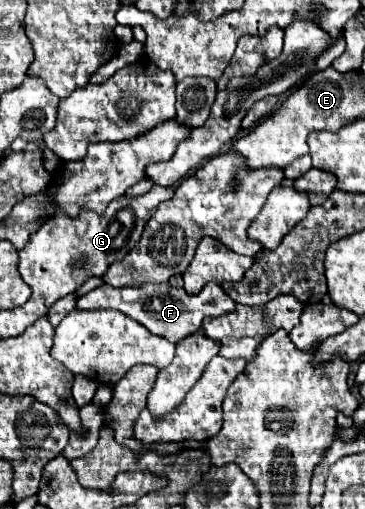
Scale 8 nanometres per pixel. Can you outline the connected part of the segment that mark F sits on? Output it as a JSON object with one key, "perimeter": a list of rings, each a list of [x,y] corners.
{"perimeter":[[[103,283],[77,301],[77,309],[117,309],[145,325],[153,335],[167,337],[171,343],[177,343],[179,339],[199,331],[205,317],[219,317],[233,311],[233,307],[233,299],[229,299],[217,283],[207,283],[197,295],[187,295],[181,287],[173,287],[169,283],[141,287],[109,287],[107,283]]]}

